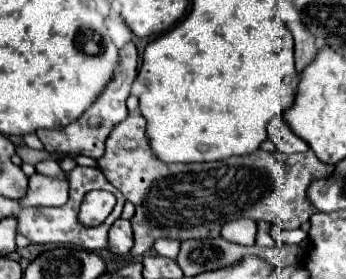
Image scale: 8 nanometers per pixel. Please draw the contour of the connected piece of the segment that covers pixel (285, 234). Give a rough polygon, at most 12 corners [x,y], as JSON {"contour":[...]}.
{"contour":[[270,228],[272,238],[282,244],[300,244],[308,234],[300,228]]}

